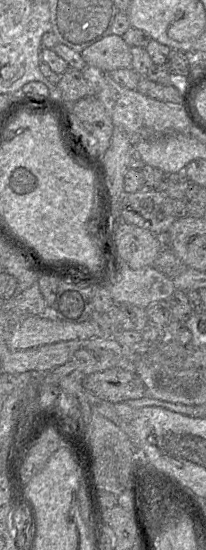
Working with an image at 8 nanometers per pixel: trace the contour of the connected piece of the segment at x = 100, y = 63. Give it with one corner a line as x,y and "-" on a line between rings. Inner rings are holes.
113,34
84,49
81,56
86,65
106,72
130,68
132,64
131,48
122,36

